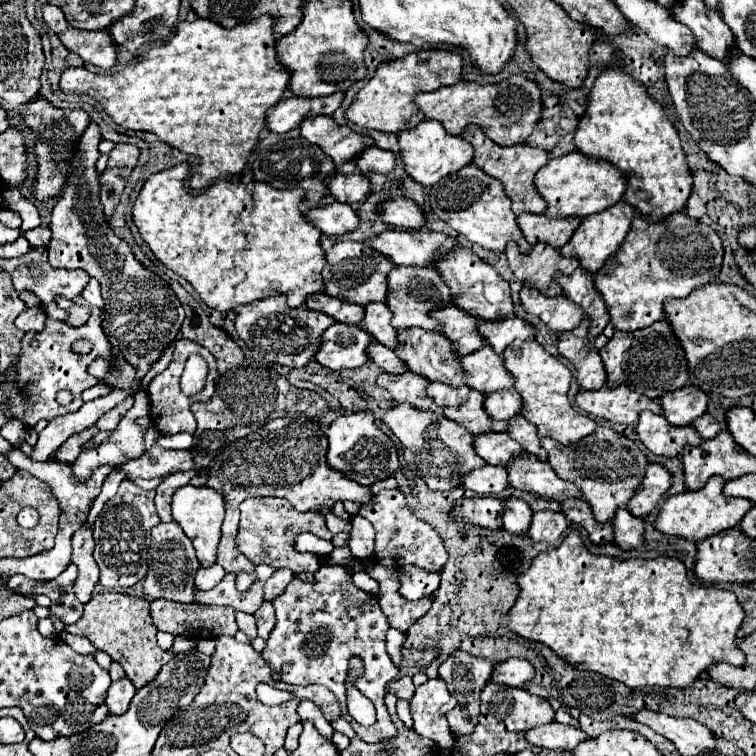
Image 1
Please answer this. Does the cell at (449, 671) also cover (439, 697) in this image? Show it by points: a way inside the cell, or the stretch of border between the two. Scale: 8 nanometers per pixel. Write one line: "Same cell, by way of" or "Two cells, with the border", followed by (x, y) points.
Two cells, with the border (439, 677), (446, 682), (450, 694), (457, 700), (456, 707), (447, 713), (449, 729), (455, 737)

